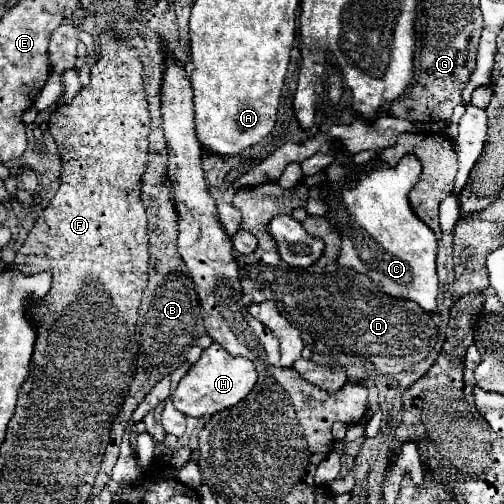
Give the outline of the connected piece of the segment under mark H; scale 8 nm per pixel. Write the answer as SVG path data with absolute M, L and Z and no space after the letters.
M214 342L202 352L198 362L194 362L186 372L186 376L180 380L178 388L172 394L174 406L186 416L194 416L194 418L212 416L224 408L238 404L252 390L252 386L256 384L256 378L258 378L258 372L250 360L240 356L234 358Z

